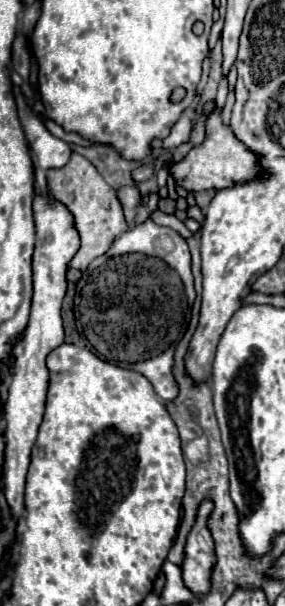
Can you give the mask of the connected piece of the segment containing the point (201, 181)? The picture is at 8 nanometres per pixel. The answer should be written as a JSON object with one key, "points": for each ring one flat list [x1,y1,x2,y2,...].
{"points":[[219,112,211,114,203,142,193,146,183,160,169,164,169,174,173,176,173,180,189,192,191,190,199,192,199,190,207,190,207,188,221,190,235,182,245,182,245,180,253,178,257,172,259,172,259,166,257,166,255,156,247,150,247,146,243,146,243,142,239,142,235,138,235,134,229,128,225,128,221,124]]}

